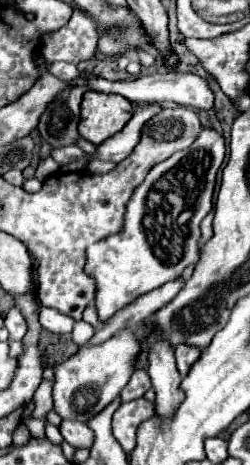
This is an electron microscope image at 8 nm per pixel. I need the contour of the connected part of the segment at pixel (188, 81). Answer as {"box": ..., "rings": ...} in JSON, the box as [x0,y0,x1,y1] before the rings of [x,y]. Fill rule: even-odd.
{"box":[88,70,214,110],"rings":[[[162,70],[160,74],[142,74],[138,80],[132,80],[132,82],[110,82],[110,80],[104,80],[104,78],[92,78],[88,82],[90,90],[98,90],[98,92],[114,92],[114,94],[122,94],[124,98],[128,98],[130,102],[164,102],[164,100],[172,100],[176,104],[182,104],[182,106],[192,106],[192,108],[198,108],[198,110],[210,110],[212,104],[214,104],[214,96],[212,96],[212,90],[208,86],[208,82],[196,74],[180,74],[176,70]]]}

